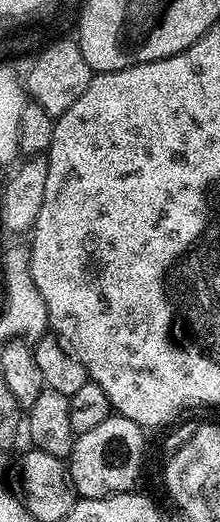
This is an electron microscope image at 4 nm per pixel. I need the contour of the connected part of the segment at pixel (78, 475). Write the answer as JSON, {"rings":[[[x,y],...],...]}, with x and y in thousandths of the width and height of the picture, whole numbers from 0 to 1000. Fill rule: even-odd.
{"rings":[[[518,791],[500,801],[455,807],[436,822],[400,822],[400,830],[350,835],[336,866],[309,881],[341,943],[377,956],[468,956],[477,948],[586,943],[645,902],[645,870],[664,864],[664,841],[645,833],[659,833],[650,820],[627,818],[618,807],[582,807],[559,795]]]}

